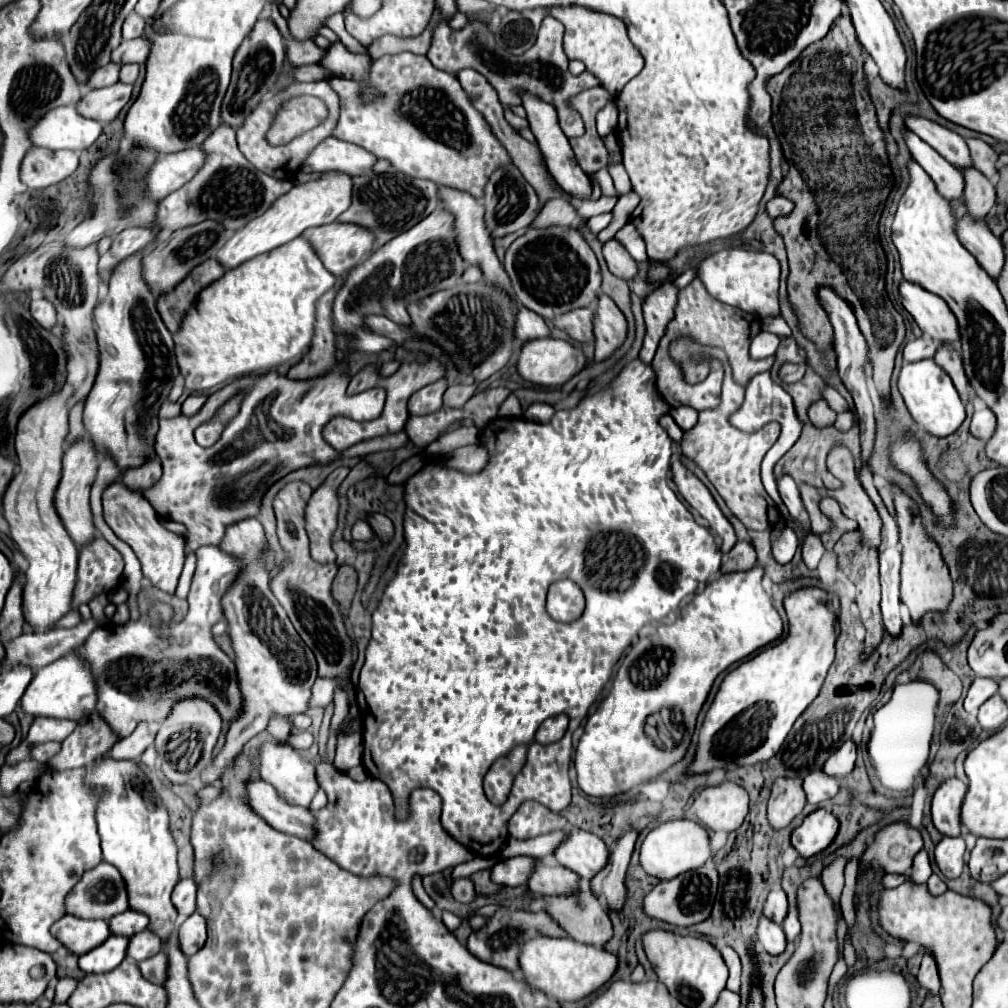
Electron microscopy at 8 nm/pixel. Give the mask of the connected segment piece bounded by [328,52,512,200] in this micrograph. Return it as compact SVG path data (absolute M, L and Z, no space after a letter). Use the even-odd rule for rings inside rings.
M400 52L394 56L386 54L372 62L370 78L372 78L374 88L382 92L382 98L376 100L374 104L362 104L360 94L358 94L358 84L354 84L352 80L342 80L336 76L328 80L342 100L338 128L334 130L336 138L358 144L366 148L368 152L374 152L378 158L390 160L398 172L404 172L414 178L432 180L436 186L446 186L446 188L468 192L476 200L484 198L484 186L490 180L490 176L498 168L512 164L510 154L498 142L490 124L466 98L466 92L458 84L458 78L454 74L434 68L426 56L416 56L412 52Z

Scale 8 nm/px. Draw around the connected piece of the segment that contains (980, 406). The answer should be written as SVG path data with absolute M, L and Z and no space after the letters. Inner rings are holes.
M976 398L974 400L974 416L972 416L972 424L970 424L972 436L976 436L980 440L990 440L994 430L996 430L994 412L982 400Z

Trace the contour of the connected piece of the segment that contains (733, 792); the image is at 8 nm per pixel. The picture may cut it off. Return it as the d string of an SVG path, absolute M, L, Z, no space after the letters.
M722 782L704 788L692 808L704 828L732 832L748 814L748 792L736 782Z

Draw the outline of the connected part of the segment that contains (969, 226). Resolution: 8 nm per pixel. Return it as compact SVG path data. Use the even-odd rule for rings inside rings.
M962 200L952 202L952 208L958 216L958 238L974 254L974 258L986 270L986 274L992 280L998 280L1004 268L1004 252L1000 240L990 232L990 228L984 222L978 224L972 216L966 214Z

